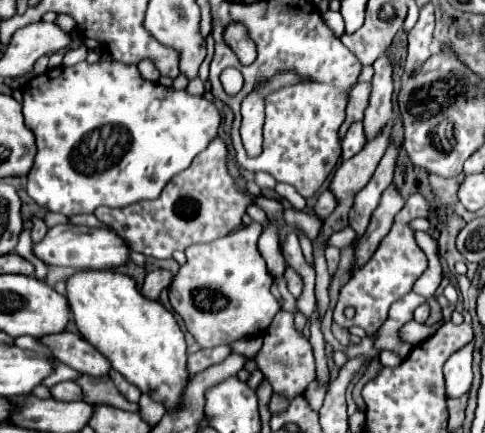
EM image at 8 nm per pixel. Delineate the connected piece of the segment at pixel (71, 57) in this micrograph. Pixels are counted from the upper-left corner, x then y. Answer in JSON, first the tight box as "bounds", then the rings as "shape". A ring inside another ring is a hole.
{"bounds":[64,45,86,65],"shape":[[[74,45],[64,53],[64,65],[76,65],[86,59],[86,45]]]}

